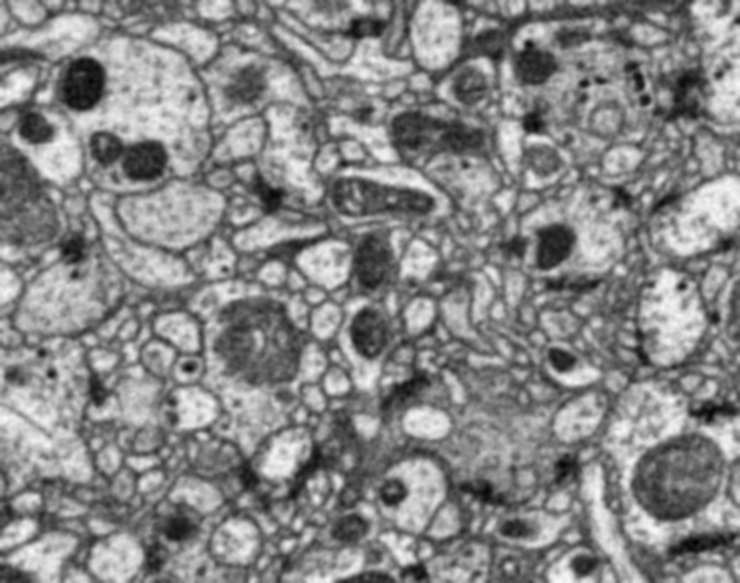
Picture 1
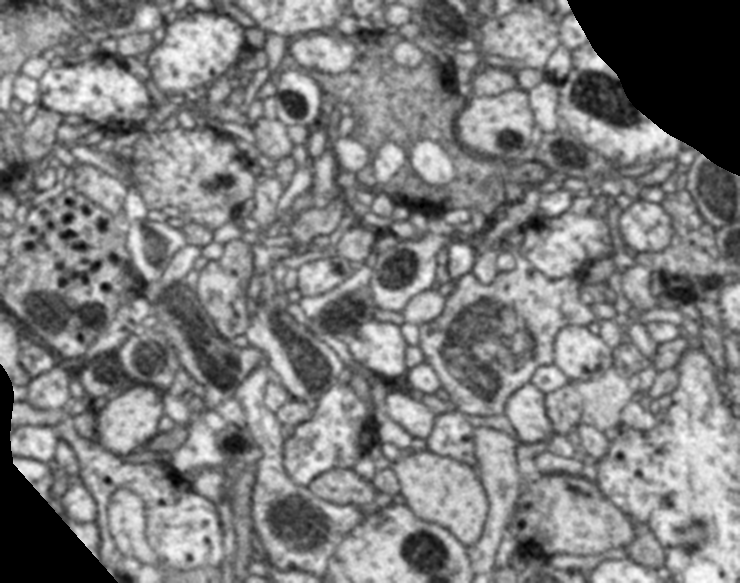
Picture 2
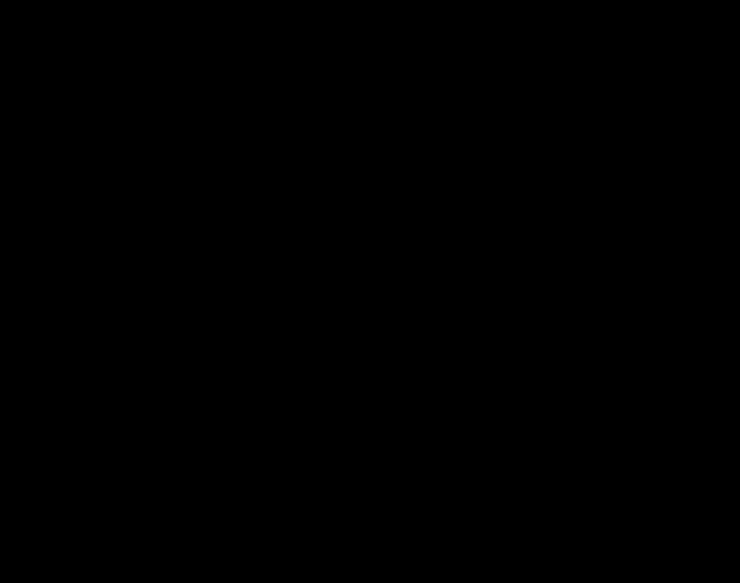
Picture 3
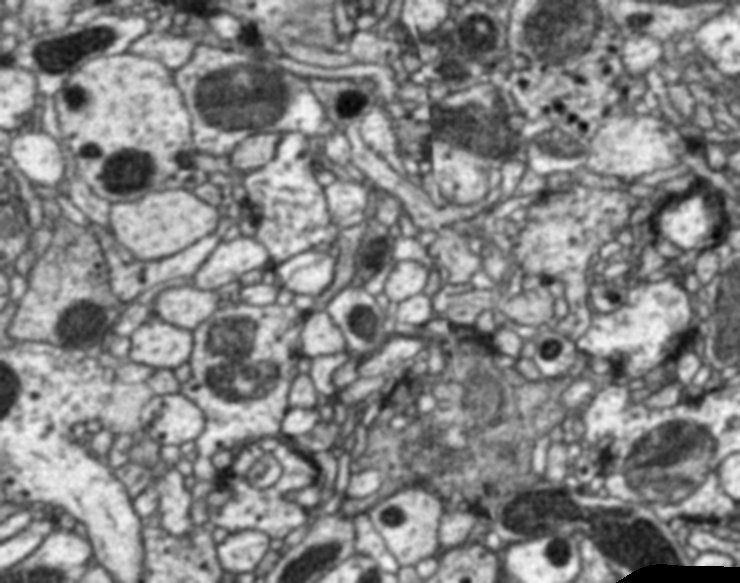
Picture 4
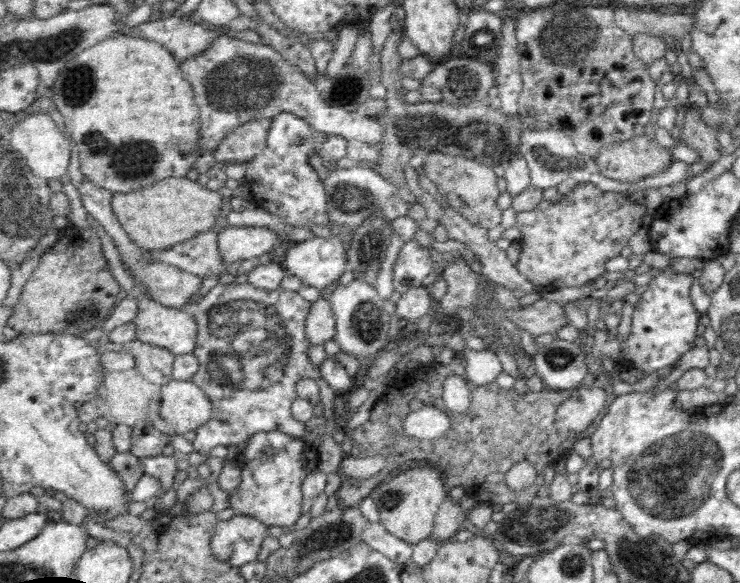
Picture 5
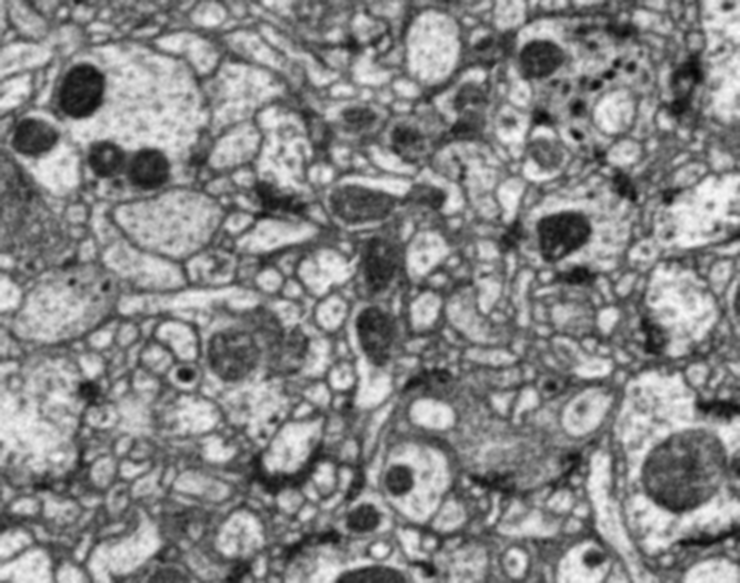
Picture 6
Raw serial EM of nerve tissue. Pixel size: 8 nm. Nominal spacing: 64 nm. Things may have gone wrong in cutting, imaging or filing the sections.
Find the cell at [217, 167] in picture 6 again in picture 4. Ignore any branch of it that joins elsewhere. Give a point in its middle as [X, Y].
[256, 152]

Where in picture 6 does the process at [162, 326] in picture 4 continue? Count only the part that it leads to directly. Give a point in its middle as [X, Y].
[183, 338]

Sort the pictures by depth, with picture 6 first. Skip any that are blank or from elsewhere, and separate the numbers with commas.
6, 1, 2, 5, 4

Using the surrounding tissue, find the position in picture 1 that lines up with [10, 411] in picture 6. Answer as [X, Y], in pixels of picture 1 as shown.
[15, 403]

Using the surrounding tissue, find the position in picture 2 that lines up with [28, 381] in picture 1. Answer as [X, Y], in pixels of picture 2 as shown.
[663, 489]

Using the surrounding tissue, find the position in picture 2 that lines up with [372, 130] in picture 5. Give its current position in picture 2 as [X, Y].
[247, 397]

